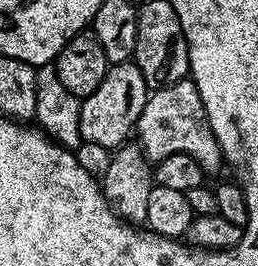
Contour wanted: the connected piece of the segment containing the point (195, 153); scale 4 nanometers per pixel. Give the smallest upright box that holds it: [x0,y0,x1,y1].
[135,79,223,171]

